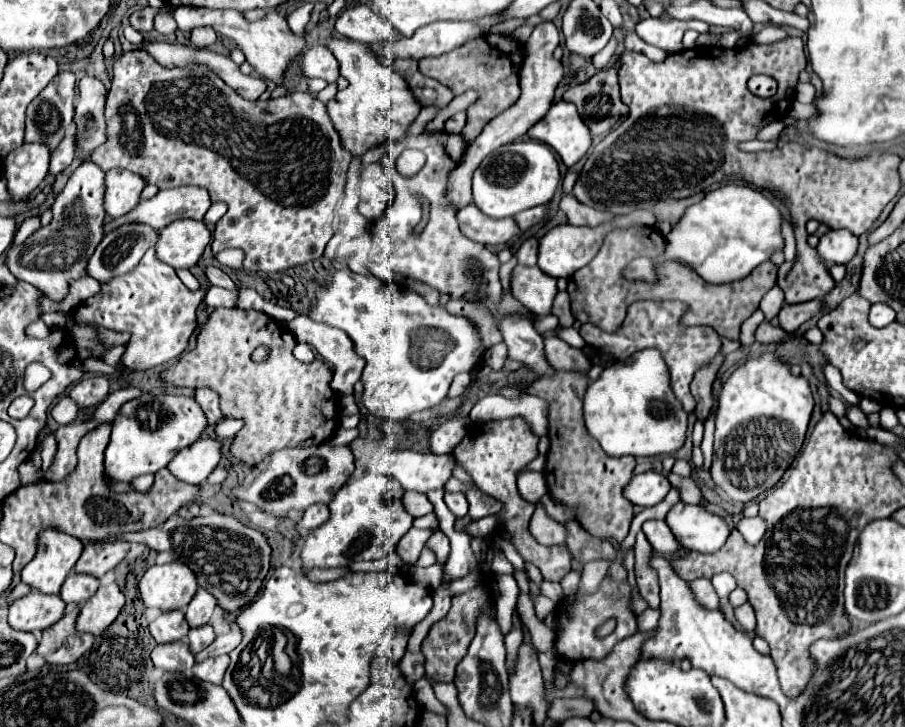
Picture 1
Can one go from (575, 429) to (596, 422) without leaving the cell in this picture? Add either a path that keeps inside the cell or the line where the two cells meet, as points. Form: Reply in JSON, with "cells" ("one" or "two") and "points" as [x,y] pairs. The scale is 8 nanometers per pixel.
{"cells":"two","points":[[591,382],[584,396],[584,422],[588,432],[599,442],[605,453],[613,457],[632,455],[638,460]]}

